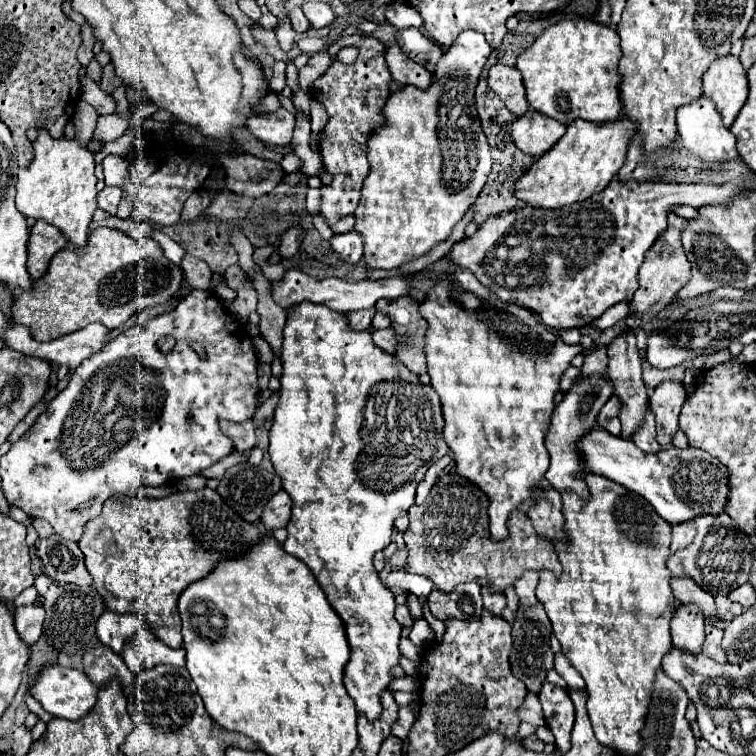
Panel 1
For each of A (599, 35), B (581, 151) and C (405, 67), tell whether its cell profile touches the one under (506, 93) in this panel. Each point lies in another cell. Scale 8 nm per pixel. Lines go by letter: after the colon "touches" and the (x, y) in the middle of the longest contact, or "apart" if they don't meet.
A: touches (523, 85)
B: apart
C: apart

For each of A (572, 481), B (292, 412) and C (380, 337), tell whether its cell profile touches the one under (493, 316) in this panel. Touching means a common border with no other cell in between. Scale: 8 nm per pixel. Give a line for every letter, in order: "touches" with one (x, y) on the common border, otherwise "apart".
A: touches (544, 442)
B: touches (442, 417)
C: apart

